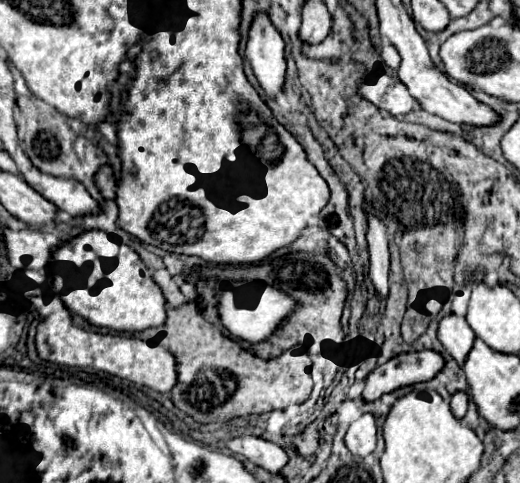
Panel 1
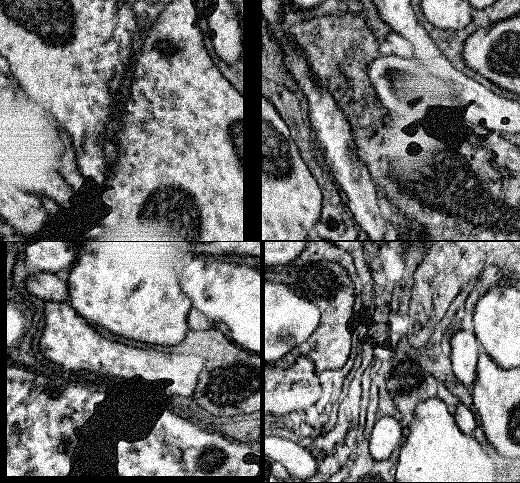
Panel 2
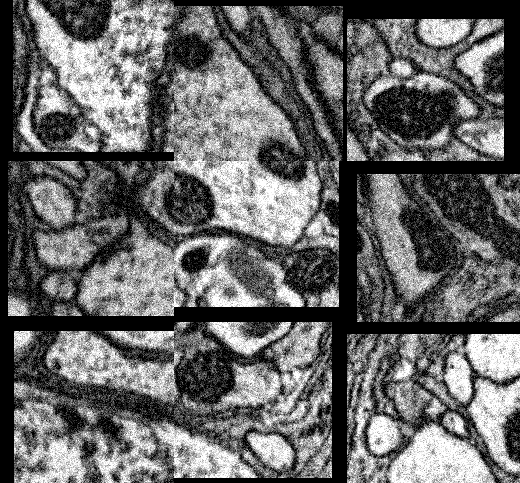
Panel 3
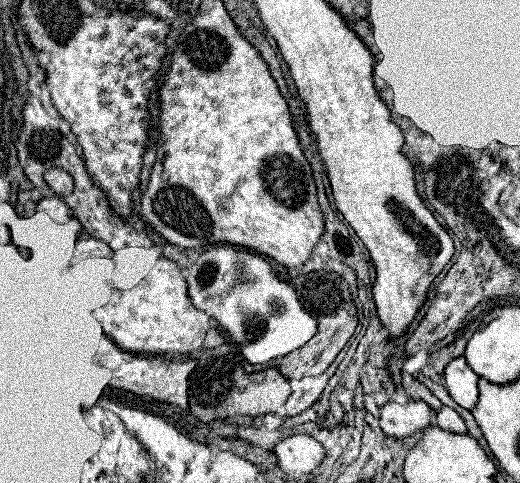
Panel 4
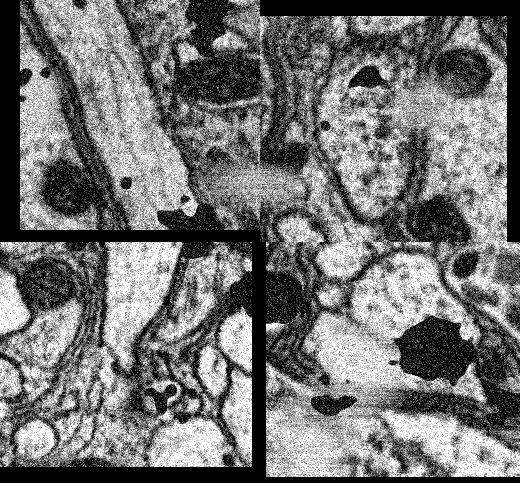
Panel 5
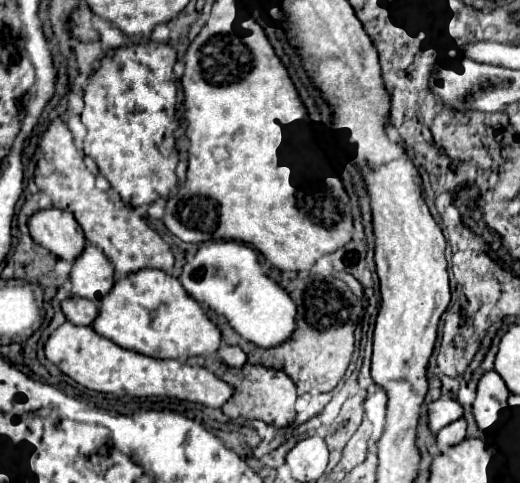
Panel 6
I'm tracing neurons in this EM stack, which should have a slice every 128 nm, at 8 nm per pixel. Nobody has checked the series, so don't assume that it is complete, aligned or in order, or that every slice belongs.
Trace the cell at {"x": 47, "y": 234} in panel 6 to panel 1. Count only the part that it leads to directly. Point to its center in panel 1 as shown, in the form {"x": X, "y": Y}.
{"x": 33, "y": 209}

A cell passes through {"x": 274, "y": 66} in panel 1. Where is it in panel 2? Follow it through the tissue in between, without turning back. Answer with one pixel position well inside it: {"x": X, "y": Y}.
{"x": 226, "y": 29}

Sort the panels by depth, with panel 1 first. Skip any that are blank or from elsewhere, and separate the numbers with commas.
1, 2, 3, 4, 5, 6

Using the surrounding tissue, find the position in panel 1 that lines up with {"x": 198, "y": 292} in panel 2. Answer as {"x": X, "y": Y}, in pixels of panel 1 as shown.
{"x": 185, "y": 284}

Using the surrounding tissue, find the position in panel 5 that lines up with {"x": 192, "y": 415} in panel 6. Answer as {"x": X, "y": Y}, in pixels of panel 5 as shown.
{"x": 471, "y": 413}

